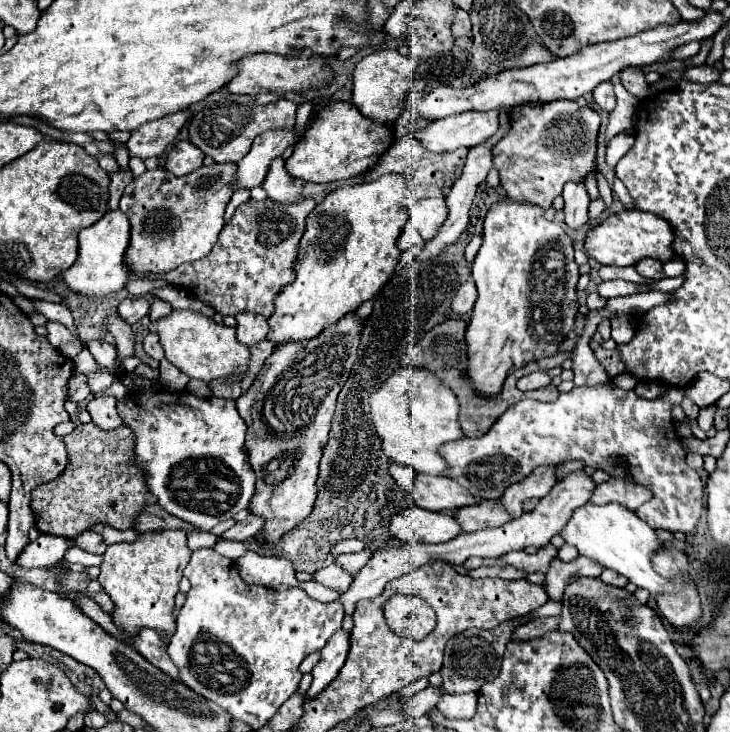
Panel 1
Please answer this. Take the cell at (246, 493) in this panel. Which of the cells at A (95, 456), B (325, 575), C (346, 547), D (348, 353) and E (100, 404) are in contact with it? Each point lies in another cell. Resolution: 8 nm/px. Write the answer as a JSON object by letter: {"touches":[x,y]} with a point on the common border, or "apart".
{"A":{"touches":[137,466]},"B":"apart","C":"apart","D":{"touches":[246,451]},"E":{"touches":[117,413]}}

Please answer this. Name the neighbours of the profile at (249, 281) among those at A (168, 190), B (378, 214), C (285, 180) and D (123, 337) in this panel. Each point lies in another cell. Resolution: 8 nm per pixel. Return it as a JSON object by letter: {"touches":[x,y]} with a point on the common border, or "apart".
{"A":{"touches":[190,261]},"B":{"touches":[294,261]},"C":{"touches":[284,202]},"D":"apart"}

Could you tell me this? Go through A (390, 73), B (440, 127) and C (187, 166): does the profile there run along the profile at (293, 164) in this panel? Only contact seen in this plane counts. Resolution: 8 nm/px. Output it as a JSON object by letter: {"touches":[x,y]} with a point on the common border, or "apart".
{"A":{"touches":[370,118]},"B":"apart","C":"apart"}

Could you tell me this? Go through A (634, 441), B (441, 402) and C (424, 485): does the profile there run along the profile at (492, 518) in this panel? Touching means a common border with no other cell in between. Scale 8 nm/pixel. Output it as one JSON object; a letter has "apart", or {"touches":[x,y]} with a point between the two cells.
{"A":{"touches":[489,499]},"B":"apart","C":{"touches":[469,505]}}

